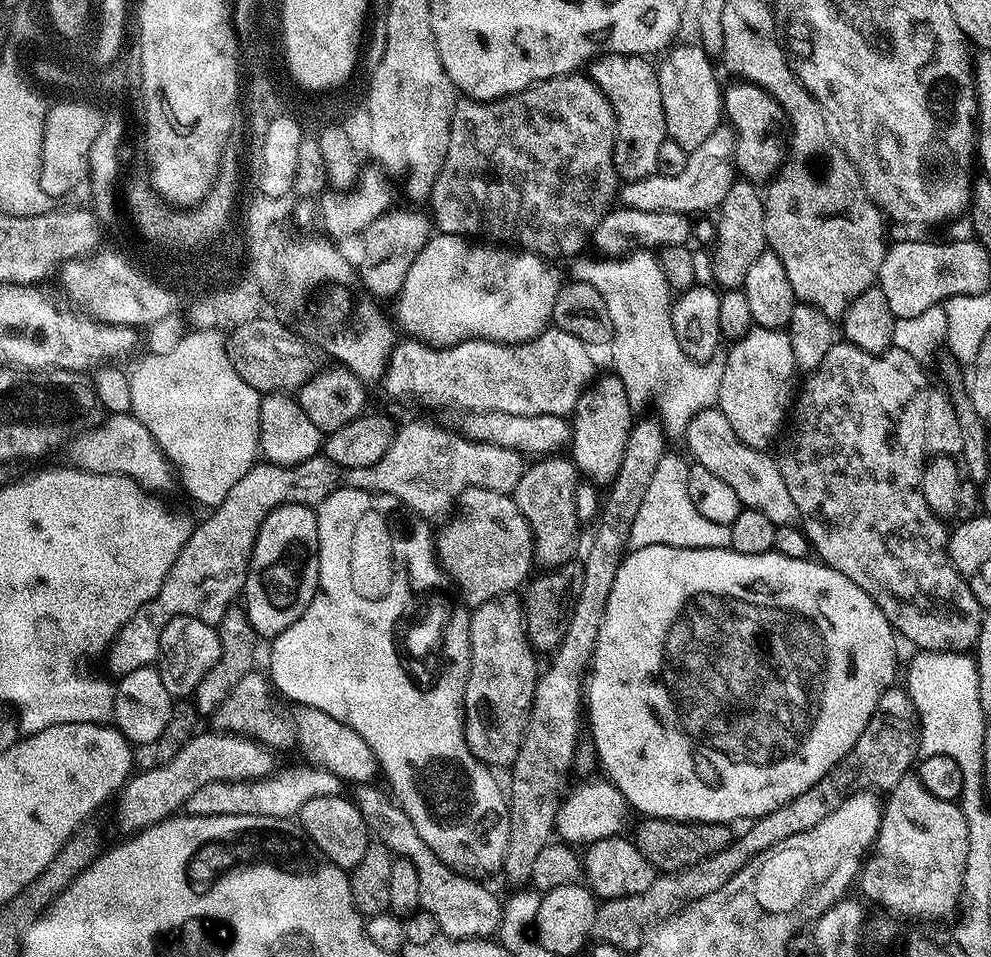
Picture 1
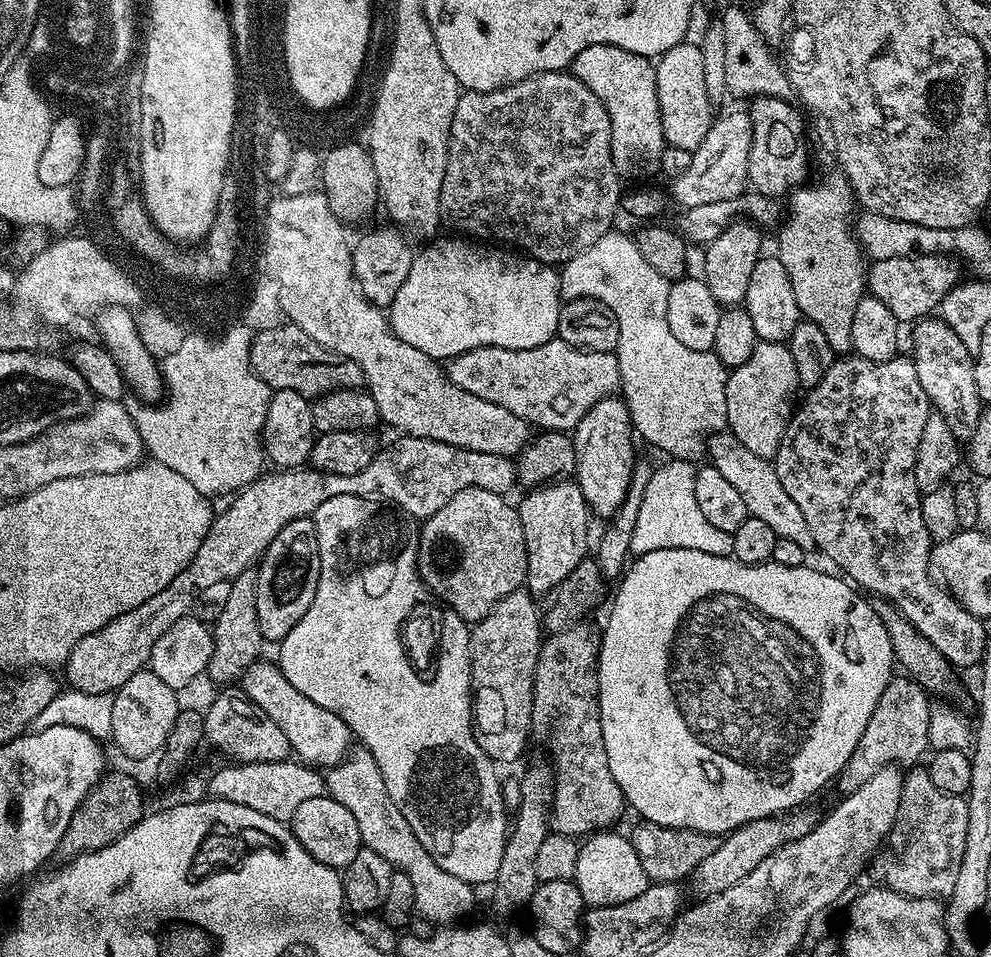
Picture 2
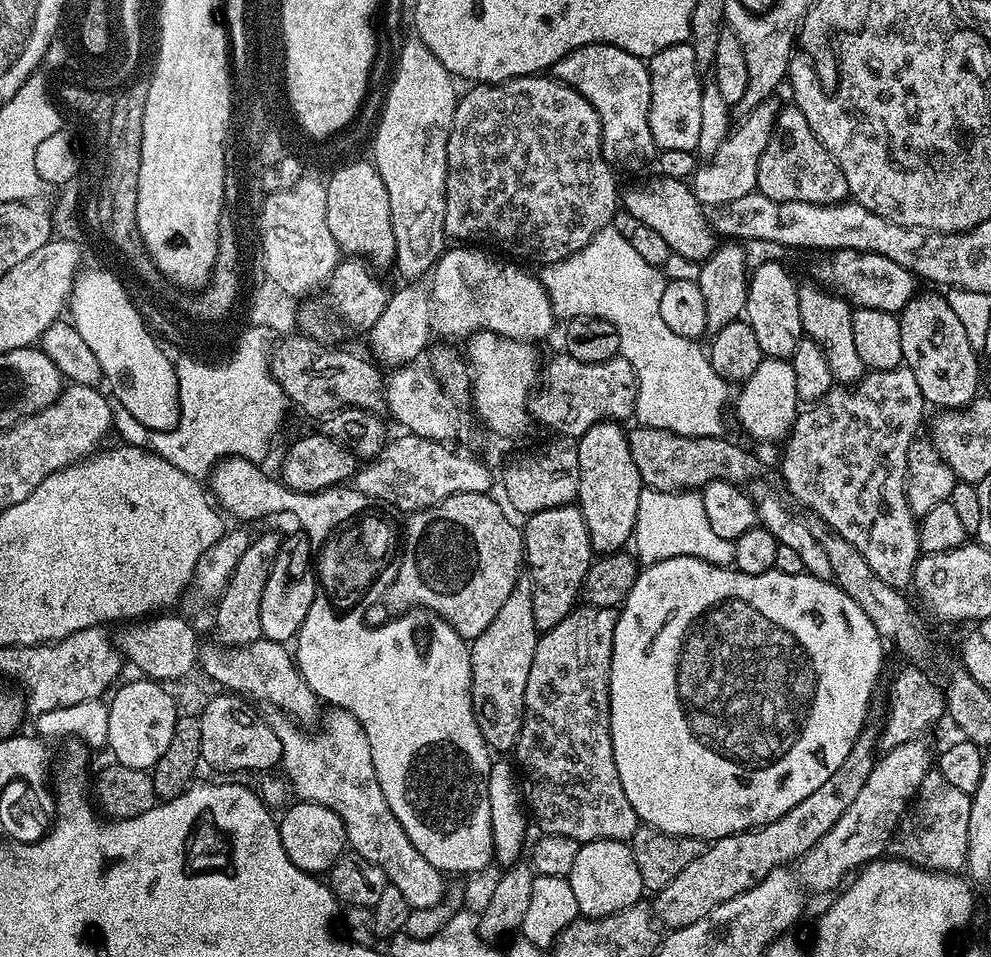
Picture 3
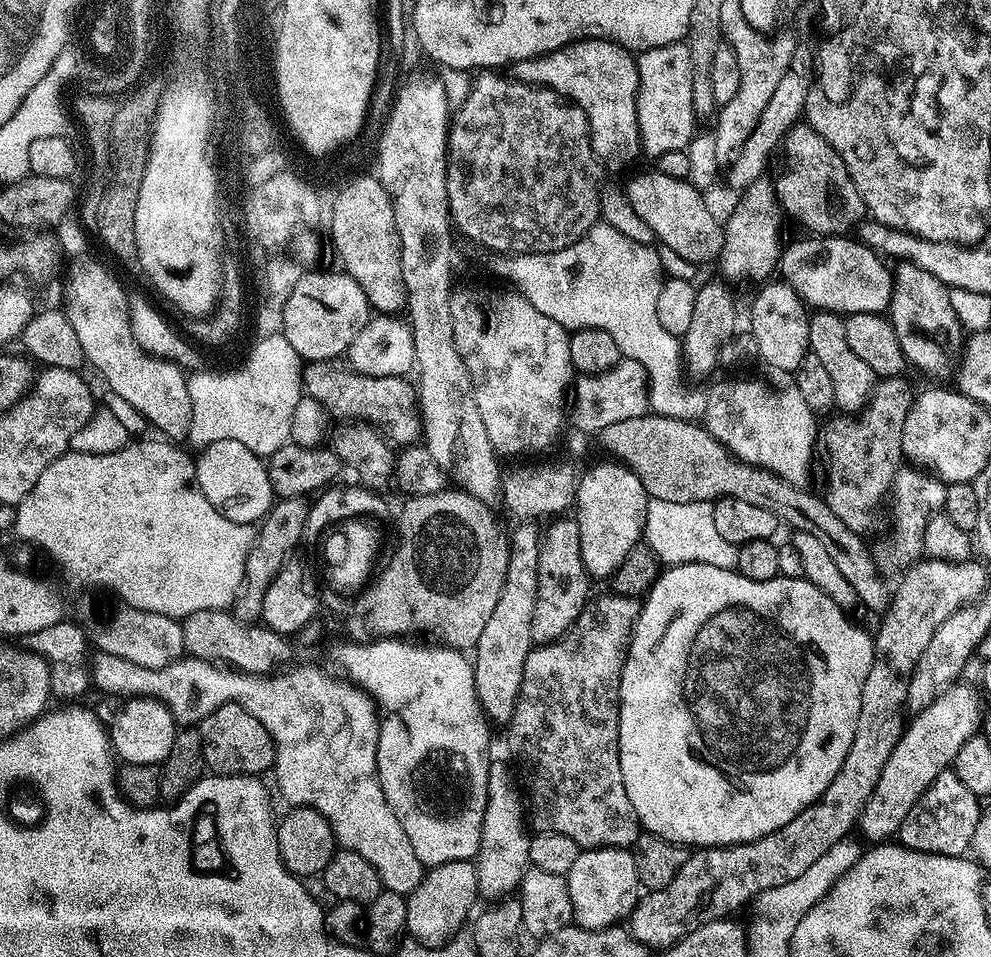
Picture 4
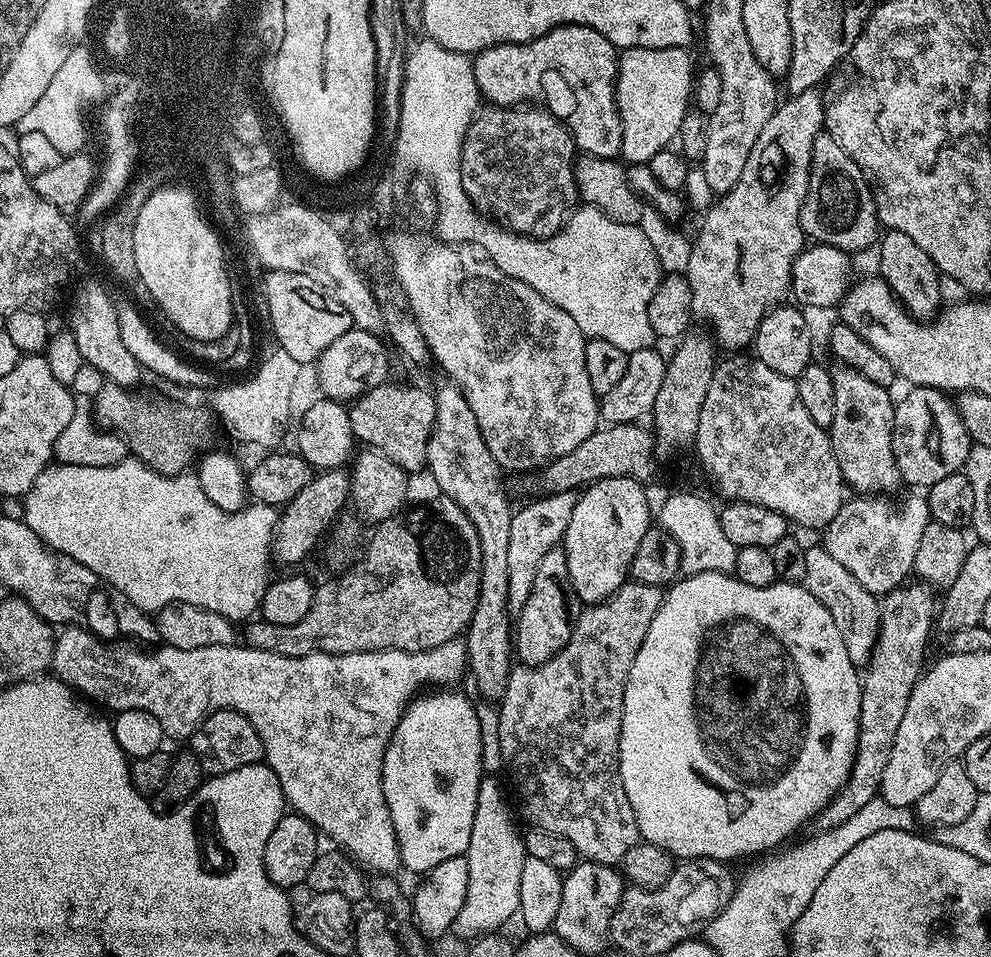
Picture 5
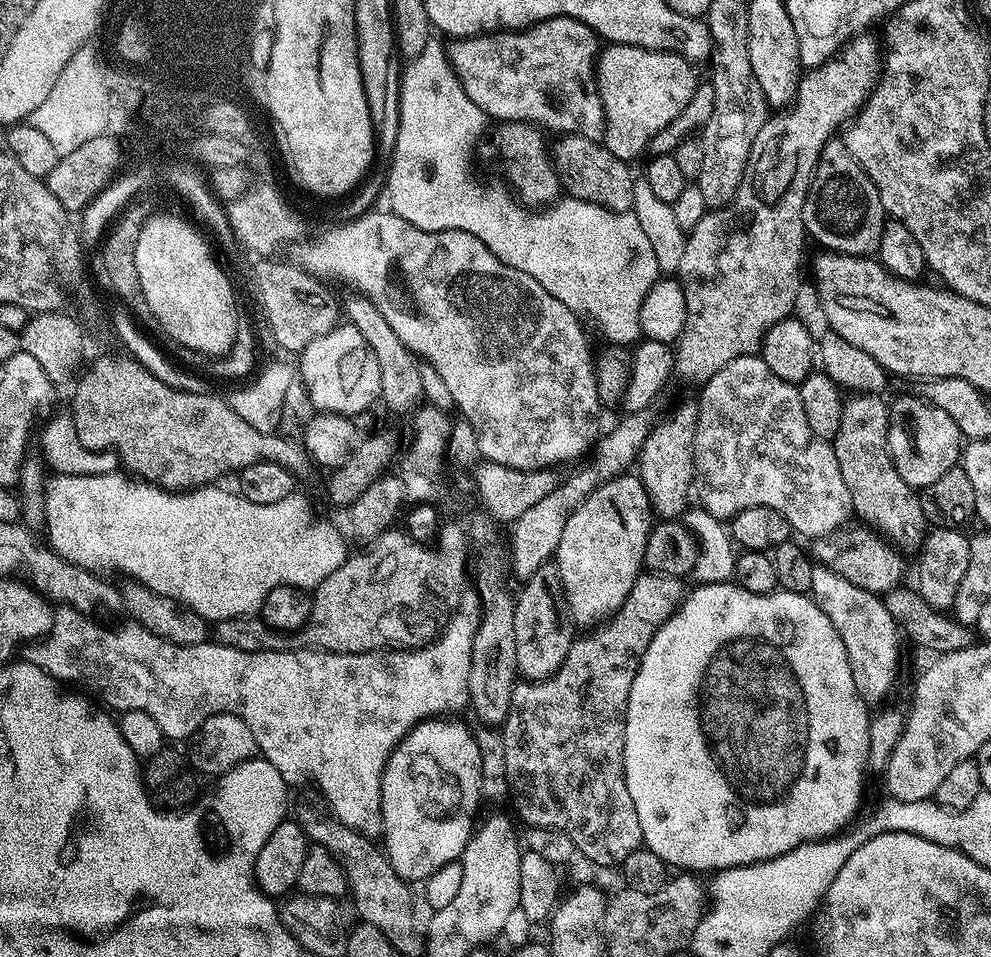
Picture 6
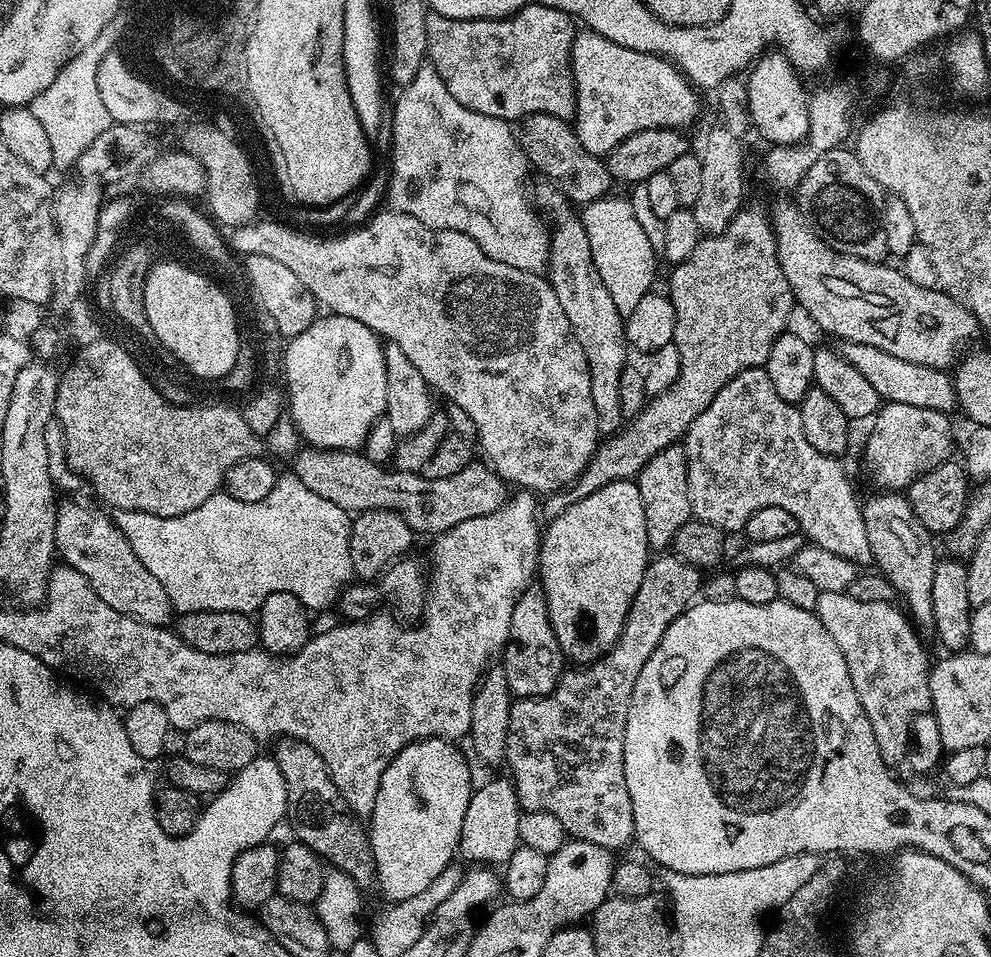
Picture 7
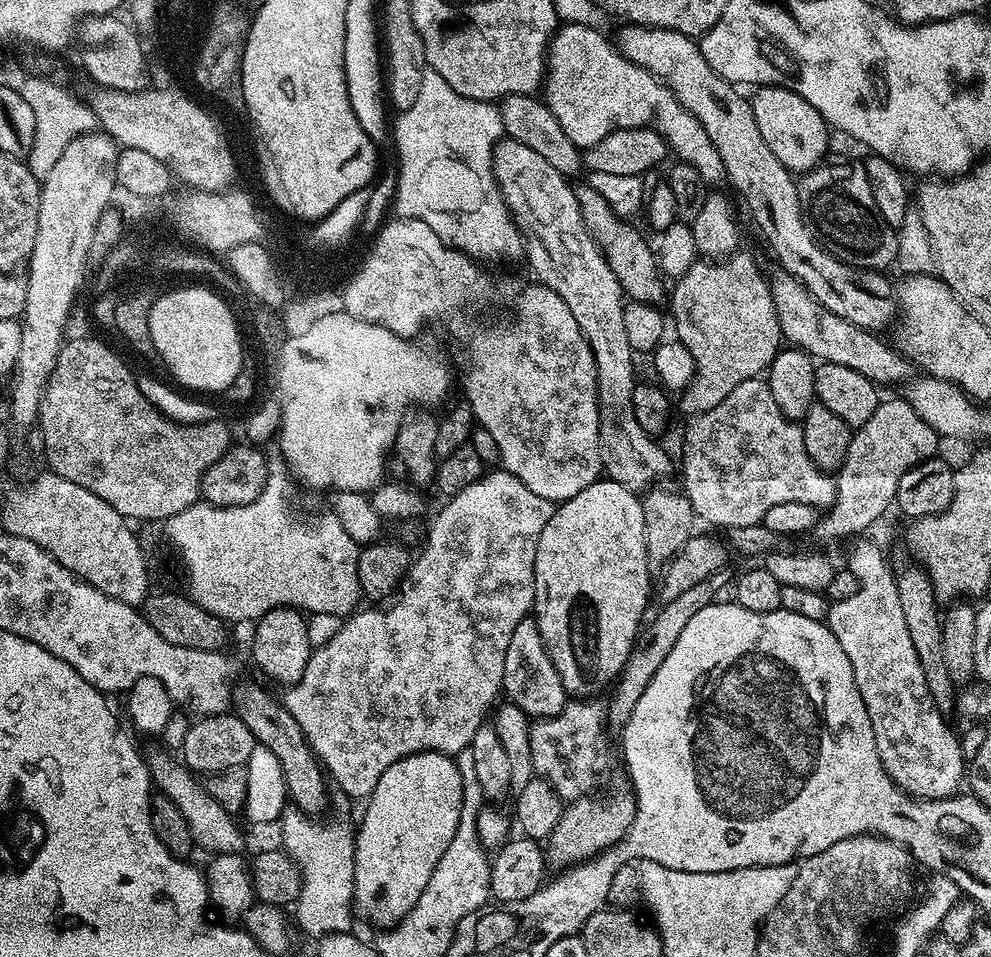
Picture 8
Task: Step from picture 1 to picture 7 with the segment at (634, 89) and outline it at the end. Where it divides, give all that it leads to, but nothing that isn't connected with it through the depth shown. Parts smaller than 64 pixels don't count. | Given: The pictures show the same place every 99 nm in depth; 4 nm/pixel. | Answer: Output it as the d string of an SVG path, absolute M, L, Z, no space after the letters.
M530 2L525 8L519 8L512 16L503 16L500 20L459 20L458 18L446 18L442 14L429 11L426 18L426 42L428 43L427 59L436 67L442 82L446 82L446 90L462 102L470 110L478 114L490 114L490 118L502 118L509 122L523 121L524 117L534 114L550 114L566 121L571 121L576 115L576 83L572 77L572 44L576 40L578 24L573 17L560 8L542 6L539 2Z

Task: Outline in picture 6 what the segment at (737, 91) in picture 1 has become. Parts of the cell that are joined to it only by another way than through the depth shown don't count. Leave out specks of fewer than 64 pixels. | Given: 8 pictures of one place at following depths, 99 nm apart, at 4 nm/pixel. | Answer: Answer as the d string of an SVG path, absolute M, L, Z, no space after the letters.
M833 138L822 150L812 175L812 185L808 187L802 218L805 233L811 239L813 236L820 243L821 249L829 252L841 252L844 256L871 257L878 252L879 243L882 242L886 213L874 182L866 174L866 170L862 170L862 166L854 158L854 154L850 154L843 139Z

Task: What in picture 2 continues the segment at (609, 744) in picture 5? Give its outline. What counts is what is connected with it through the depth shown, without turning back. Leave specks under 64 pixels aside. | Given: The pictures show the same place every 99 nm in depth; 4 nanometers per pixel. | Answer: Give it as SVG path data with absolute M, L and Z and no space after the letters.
M573 622L560 632L553 632L541 643L538 654L538 666L534 674L534 686L532 687L532 722L535 731L548 732L548 748L552 751L552 761L550 767L554 773L554 783L552 786L552 803L550 805L550 828L552 832L561 832L563 836L575 836L577 838L587 838L595 833L611 829L616 826L623 814L626 812L626 801L618 782L610 774L610 762L606 758L606 742L602 738L602 722L600 721L600 674L598 665L600 662L600 648L602 636L584 622Z

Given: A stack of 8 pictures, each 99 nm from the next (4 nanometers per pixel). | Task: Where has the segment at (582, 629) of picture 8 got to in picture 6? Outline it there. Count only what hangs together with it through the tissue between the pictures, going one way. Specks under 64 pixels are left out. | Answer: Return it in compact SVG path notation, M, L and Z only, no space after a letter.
M636 474L615 476L608 484L604 484L574 514L570 514L570 522L566 530L562 530L562 542L558 542L554 563L562 578L562 590L568 603L568 615L573 625L584 627L584 630L601 625L607 621L626 602L626 594L634 586L644 568L644 551L650 527L650 505L648 495L640 487L640 477Z

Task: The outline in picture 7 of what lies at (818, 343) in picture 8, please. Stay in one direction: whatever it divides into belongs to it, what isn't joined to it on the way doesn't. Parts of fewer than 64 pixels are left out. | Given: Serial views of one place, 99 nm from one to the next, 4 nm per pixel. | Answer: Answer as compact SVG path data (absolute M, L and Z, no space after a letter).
M843 341L838 351L852 366L856 366L865 375L870 386L878 391L885 403L936 409L945 414L951 413L950 410L957 407L955 381L945 369L903 361L902 358L895 358L876 346L867 346L862 343Z

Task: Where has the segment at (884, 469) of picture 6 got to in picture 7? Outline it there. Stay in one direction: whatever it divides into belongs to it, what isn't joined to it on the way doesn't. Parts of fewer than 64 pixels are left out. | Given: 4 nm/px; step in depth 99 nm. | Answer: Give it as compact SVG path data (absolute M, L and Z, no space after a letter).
M884 490L876 495L880 496L872 496L868 501L865 499L862 504L866 538L870 538L872 551L871 563L877 564L875 567L879 575L894 586L899 603L918 625L919 631L931 633L934 622L934 570L938 559L936 544L932 541L935 540L933 533L918 522L918 514L914 514L907 495L896 490Z

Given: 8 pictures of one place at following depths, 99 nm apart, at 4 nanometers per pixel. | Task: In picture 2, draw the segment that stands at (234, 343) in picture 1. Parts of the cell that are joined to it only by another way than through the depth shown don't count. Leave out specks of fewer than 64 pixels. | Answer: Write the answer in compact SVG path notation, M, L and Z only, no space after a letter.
M287 322L277 323L274 330L262 329L253 335L248 362L256 377L269 389L285 388L307 398L325 396L327 392L334 392L338 388L359 388L364 384L364 376L354 361L318 346L318 342L298 330L296 324Z

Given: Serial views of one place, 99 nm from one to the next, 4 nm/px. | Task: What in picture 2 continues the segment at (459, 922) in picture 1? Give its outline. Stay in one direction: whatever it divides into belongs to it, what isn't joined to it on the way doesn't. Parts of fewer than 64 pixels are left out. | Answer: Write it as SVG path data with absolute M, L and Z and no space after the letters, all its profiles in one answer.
M360 746L343 762L335 764L326 772L326 792L333 796L350 814L354 814L354 822L358 822L360 843L365 848L374 850L392 864L393 869L404 872L414 886L414 902L417 913L428 920L437 920L440 926L448 926L460 922L476 904L473 885L462 882L462 878L454 878L454 874L446 874L434 862L434 858L414 838L414 830L410 830L410 822L402 818L402 810L394 806L390 794L386 794L386 782L382 782L382 770L374 762L368 749Z

